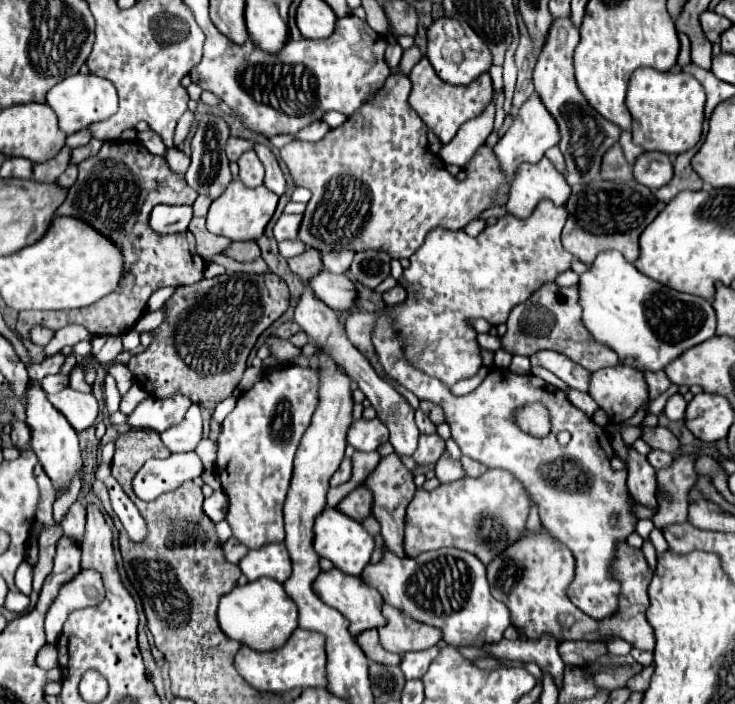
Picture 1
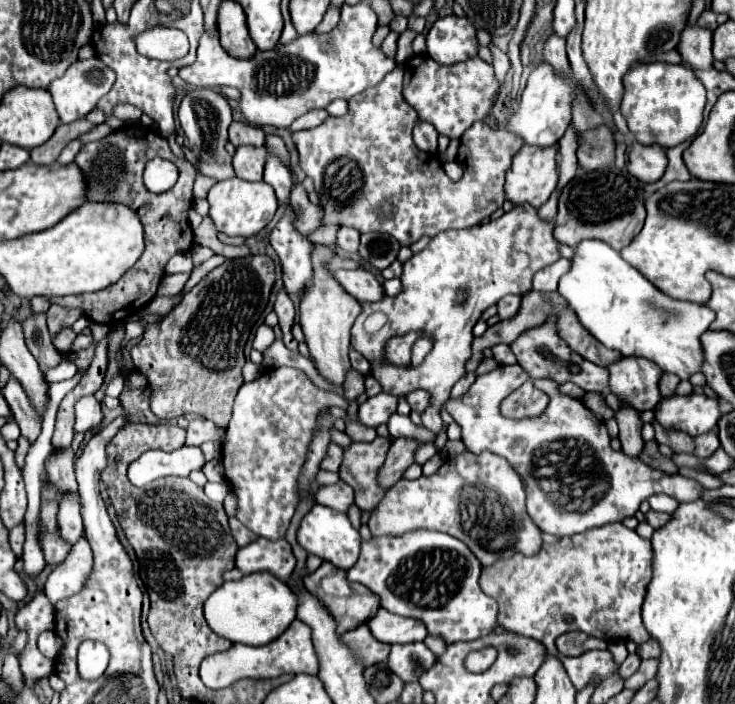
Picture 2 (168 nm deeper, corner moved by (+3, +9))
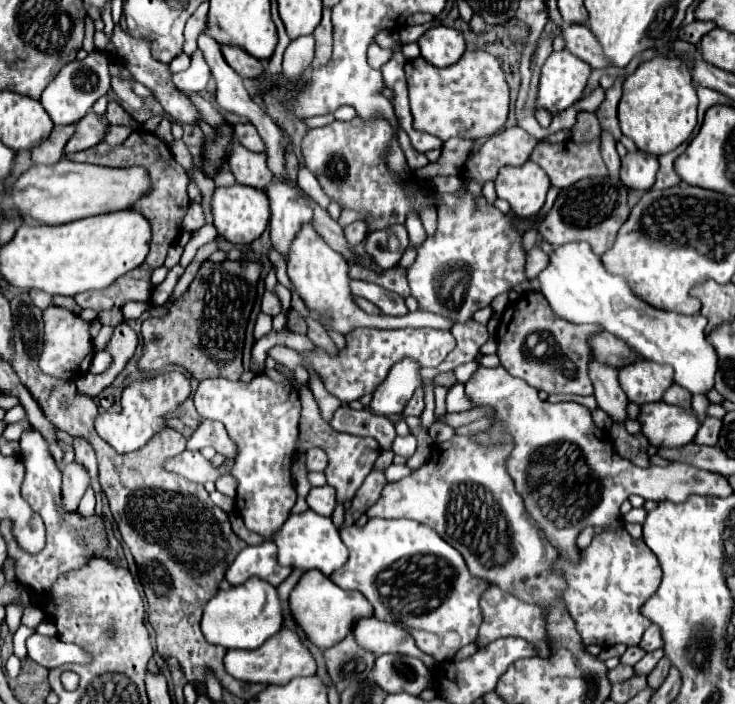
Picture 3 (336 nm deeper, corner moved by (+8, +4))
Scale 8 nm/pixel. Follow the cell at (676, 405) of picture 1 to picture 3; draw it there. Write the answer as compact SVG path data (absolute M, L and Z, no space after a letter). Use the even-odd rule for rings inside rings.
M694 394L694 396L692 396L692 410L694 410L700 418L706 416L706 406L708 406L708 404L710 404L710 402L706 400L704 394Z

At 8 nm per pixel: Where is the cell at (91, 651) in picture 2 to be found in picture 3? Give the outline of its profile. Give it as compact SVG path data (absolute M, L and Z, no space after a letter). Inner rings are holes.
M32 634L26 640L28 656L44 668L56 668L64 664L86 666L92 662L92 654L76 644L62 642L58 637Z

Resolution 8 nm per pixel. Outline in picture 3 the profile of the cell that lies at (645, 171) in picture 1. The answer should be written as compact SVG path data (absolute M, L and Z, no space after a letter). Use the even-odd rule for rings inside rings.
M636 150L628 152L622 158L620 180L634 190L650 190L656 182L656 172L658 172L658 158Z

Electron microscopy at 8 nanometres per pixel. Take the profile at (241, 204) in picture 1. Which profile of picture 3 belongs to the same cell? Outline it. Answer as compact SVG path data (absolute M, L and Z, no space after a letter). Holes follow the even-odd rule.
M234 184L230 188L216 188L214 190L212 216L214 216L216 230L224 240L228 240L232 244L250 244L266 230L268 218L270 218L270 206L268 206L268 198L262 190Z

